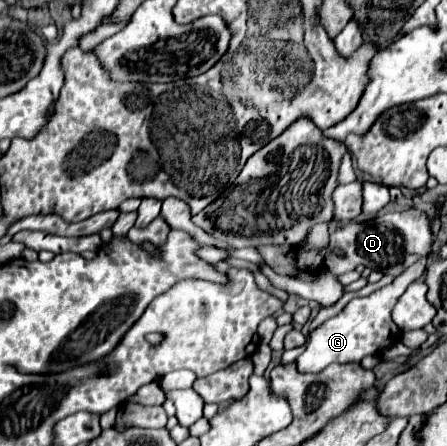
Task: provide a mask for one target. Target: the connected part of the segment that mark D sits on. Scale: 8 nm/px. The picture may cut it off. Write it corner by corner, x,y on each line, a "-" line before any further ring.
408,209
400,213
384,213
376,217
368,217
362,221
350,221
344,227
336,229
330,235
330,245
340,247
344,257
330,257
328,271
334,275
342,275
346,271
364,265
372,271
382,271
384,275
400,275
404,273
414,261
426,257
430,253
430,219
420,209

